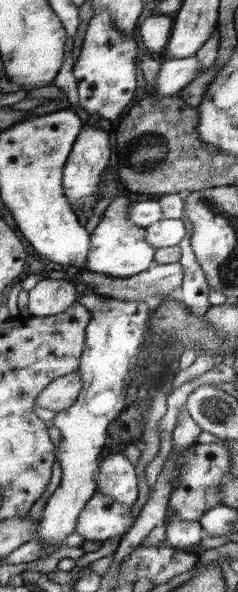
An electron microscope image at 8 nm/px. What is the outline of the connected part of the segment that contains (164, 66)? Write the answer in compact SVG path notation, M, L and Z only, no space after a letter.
M197 56L167 58L165 62L161 63L160 69L155 75L153 88L155 88L156 94L175 96L181 88L185 88L201 72L203 72L203 68L201 68Z

